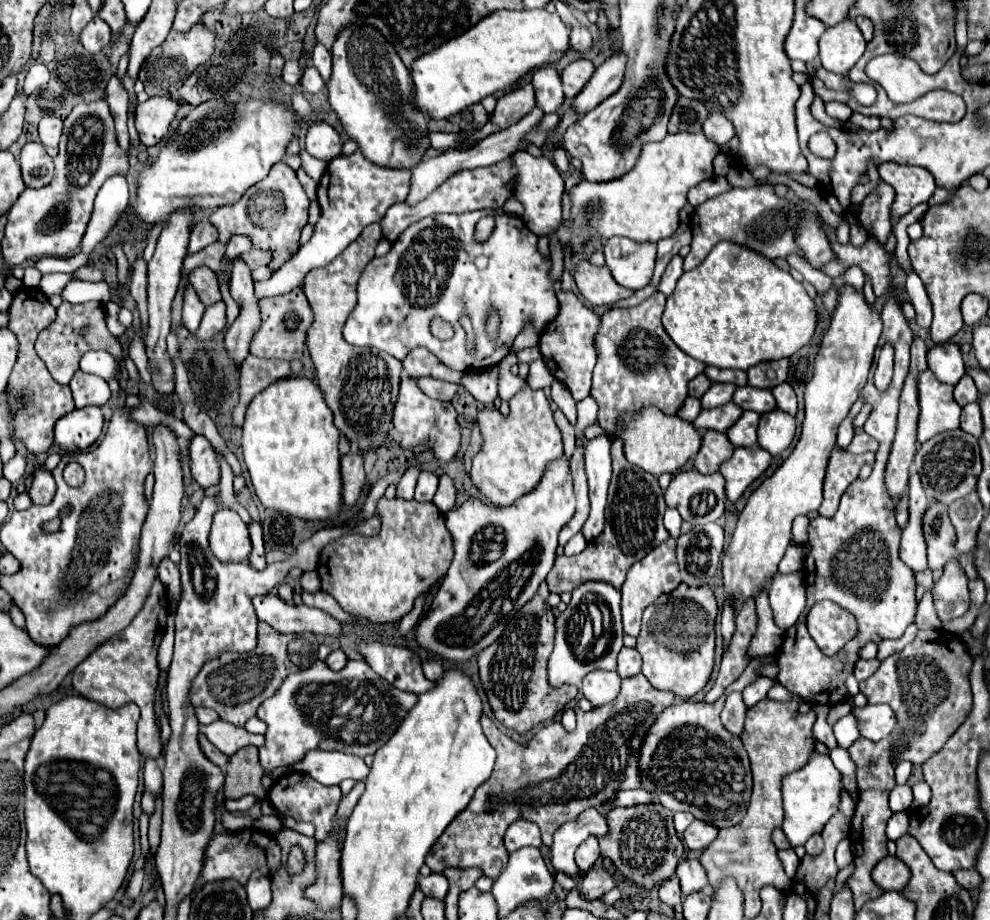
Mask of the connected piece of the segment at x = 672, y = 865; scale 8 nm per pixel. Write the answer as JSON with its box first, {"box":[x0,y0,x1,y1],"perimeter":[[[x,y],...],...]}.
{"box":[600,803,684,889],"perimeter":[[[658,803],[620,807],[608,811],[606,819],[610,831],[608,837],[600,839],[602,857],[612,859],[620,873],[624,873],[628,879],[632,879],[644,889],[652,889],[654,885],[660,885],[662,881],[674,875],[678,861],[682,859],[684,845],[672,825],[670,809],[664,809]]]}

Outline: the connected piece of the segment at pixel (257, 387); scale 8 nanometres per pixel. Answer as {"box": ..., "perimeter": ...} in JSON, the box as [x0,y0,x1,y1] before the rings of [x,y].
{"box":[232,355,292,427],"perimeter":[[[248,355],[242,365],[242,373],[240,373],[240,401],[234,407],[232,423],[236,427],[242,427],[244,413],[246,413],[246,407],[252,401],[252,397],[256,393],[260,393],[262,389],[266,389],[270,383],[290,377],[290,375],[292,375],[292,371],[290,371],[288,361],[256,359],[256,357]]]}

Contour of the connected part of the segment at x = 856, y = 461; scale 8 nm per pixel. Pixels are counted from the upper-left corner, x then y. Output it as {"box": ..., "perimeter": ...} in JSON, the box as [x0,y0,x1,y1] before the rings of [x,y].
{"box":[818,451,874,517],"perimeter":[[[834,451],[828,461],[826,469],[826,479],[824,479],[824,501],[818,509],[820,515],[832,517],[838,509],[838,501],[848,487],[858,477],[858,471],[862,465],[872,463],[874,453],[864,453],[864,455],[850,455],[846,451]]]}

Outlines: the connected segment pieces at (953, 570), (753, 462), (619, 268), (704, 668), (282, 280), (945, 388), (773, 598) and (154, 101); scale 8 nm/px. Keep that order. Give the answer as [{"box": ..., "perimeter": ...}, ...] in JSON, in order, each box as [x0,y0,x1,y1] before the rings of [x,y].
[{"box":[932,561,970,623],"perimeter":[[[950,561],[944,567],[942,577],[932,587],[932,599],[936,615],[942,623],[956,619],[968,611],[970,607],[968,579],[958,561]]]},{"box":[720,445,770,501],"perimeter":[[[758,445],[734,449],[732,457],[720,465],[720,473],[726,479],[728,501],[738,501],[746,487],[770,467],[770,461],[770,453],[766,453]]]},{"box":[604,237,656,291],"perimeter":[[[610,237],[604,245],[604,257],[616,283],[638,291],[652,279],[656,243],[636,243],[626,237]]]},{"box":[636,583,716,699],"perimeter":[[[680,583],[672,593],[662,597],[662,601],[656,599],[644,611],[636,651],[644,661],[642,673],[652,687],[672,691],[676,697],[688,699],[704,689],[714,667],[716,599],[710,585],[690,587],[686,583]]]},{"box":[256,151,410,299],"perimeter":[[[360,151],[352,155],[336,157],[328,163],[326,173],[318,185],[318,205],[322,209],[322,217],[316,223],[312,239],[300,247],[300,251],[286,261],[268,281],[256,283],[256,299],[274,297],[290,293],[294,287],[304,285],[304,277],[312,267],[324,267],[332,259],[336,259],[362,229],[370,223],[378,223],[388,207],[394,203],[406,201],[410,191],[410,171],[408,169],[386,169],[372,161],[368,161]]]},{"box":[918,369,960,443],"perimeter":[[[930,369],[920,373],[920,421],[918,421],[918,441],[926,443],[942,431],[958,429],[960,425],[960,405],[952,397],[952,385],[940,383]]]},{"box":[768,573,806,631],"perimeter":[[[776,573],[776,577],[768,587],[768,597],[776,625],[788,631],[798,621],[806,605],[806,585],[802,575]]]},{"box":[136,97,178,147],"perimeter":[[[152,97],[136,107],[136,131],[146,147],[156,145],[168,135],[176,109],[178,105],[170,97]]]}]

